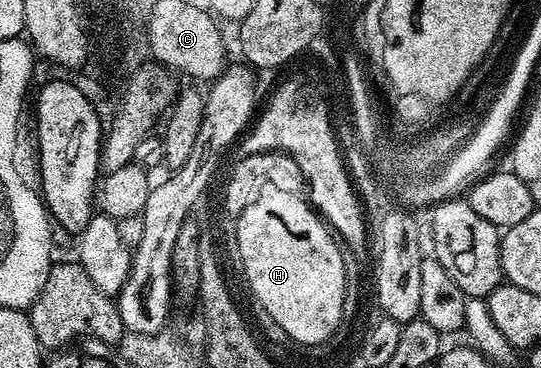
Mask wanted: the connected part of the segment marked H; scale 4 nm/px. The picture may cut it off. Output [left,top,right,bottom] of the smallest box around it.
[235,188,348,346]

